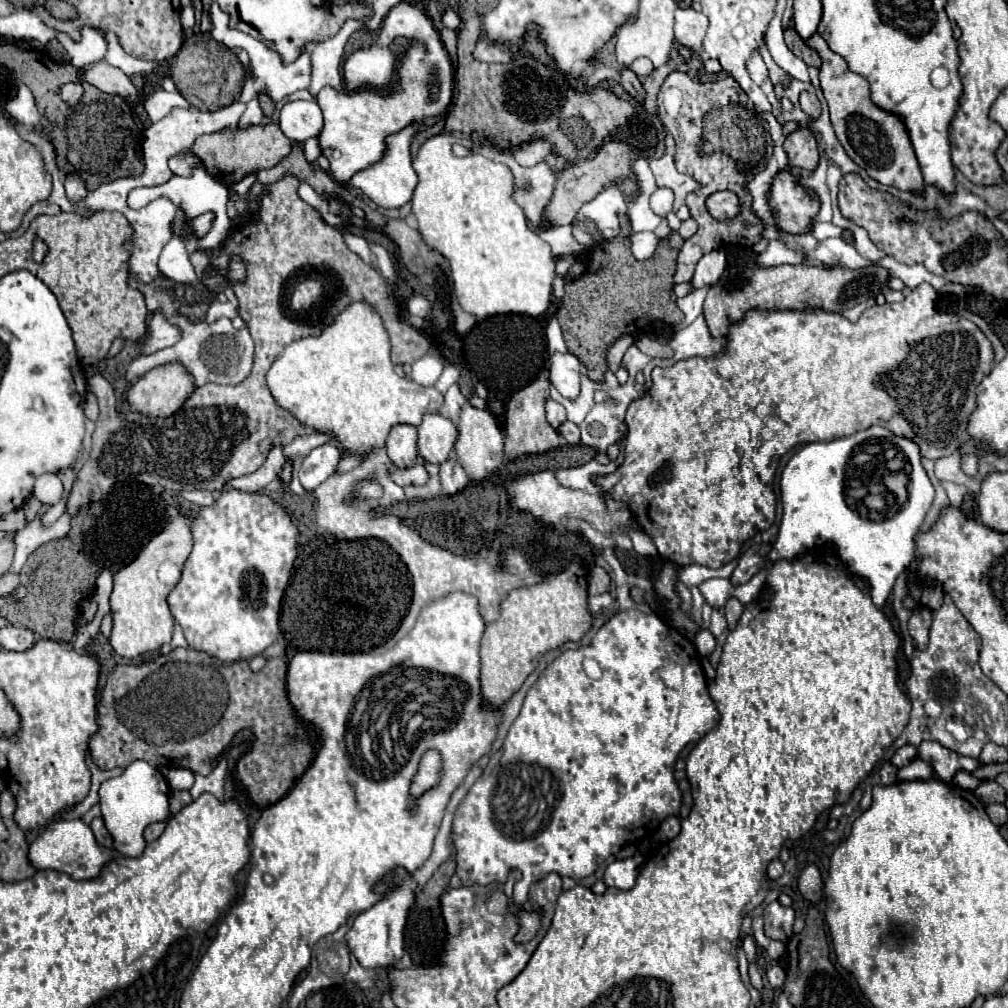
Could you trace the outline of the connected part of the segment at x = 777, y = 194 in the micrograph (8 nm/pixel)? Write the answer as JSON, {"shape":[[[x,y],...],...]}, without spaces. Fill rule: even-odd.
{"shape":[[[777,176],[769,196],[773,212],[777,212],[777,226],[789,234],[809,232],[811,218],[817,214],[817,200],[813,200],[797,182],[795,176]]]}

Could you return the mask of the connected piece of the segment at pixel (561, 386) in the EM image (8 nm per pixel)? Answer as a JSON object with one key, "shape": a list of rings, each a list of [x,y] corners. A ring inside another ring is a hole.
{"shape":[[[555,352],[549,364],[549,380],[551,384],[565,396],[575,398],[579,394],[579,374],[581,362],[571,352]]]}

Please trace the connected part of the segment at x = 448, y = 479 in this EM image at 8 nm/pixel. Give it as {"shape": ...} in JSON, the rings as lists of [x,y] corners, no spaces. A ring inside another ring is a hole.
{"shape":[[[449,458],[441,464],[439,478],[441,478],[443,494],[455,494],[469,484],[469,476],[465,474],[463,466],[455,458]]]}

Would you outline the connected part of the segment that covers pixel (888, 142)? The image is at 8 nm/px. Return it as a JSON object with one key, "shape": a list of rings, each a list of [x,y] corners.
{"shape":[[[813,34],[807,40],[807,46],[813,48],[823,60],[819,68],[821,90],[829,104],[829,114],[831,114],[831,124],[835,128],[835,134],[841,146],[847,150],[847,154],[861,168],[865,168],[871,178],[879,180],[881,184],[895,186],[899,190],[921,190],[923,176],[921,176],[919,162],[915,158],[915,150],[911,146],[909,132],[905,128],[903,118],[873,104],[869,98],[869,82],[863,76],[851,72],[845,58],[831,52],[827,42],[819,34]]]}

